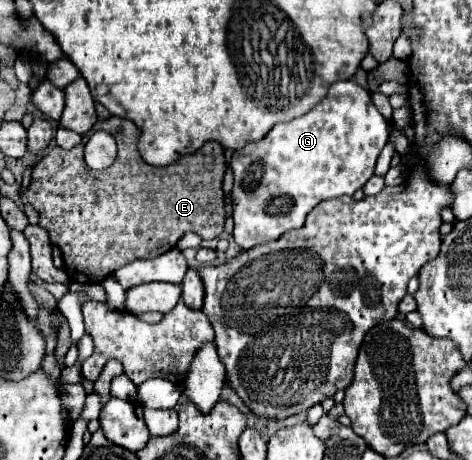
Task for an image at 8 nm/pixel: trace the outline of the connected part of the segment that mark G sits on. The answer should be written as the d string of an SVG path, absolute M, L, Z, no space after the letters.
M352 80L334 82L328 94L314 106L308 114L298 116L290 122L276 124L262 140L248 142L240 148L230 162L234 172L232 198L232 218L234 218L234 240L242 250L258 244L268 244L278 240L284 232L304 226L306 214L322 200L352 196L360 190L372 176L378 154L388 142L388 122L372 106L370 94Z

